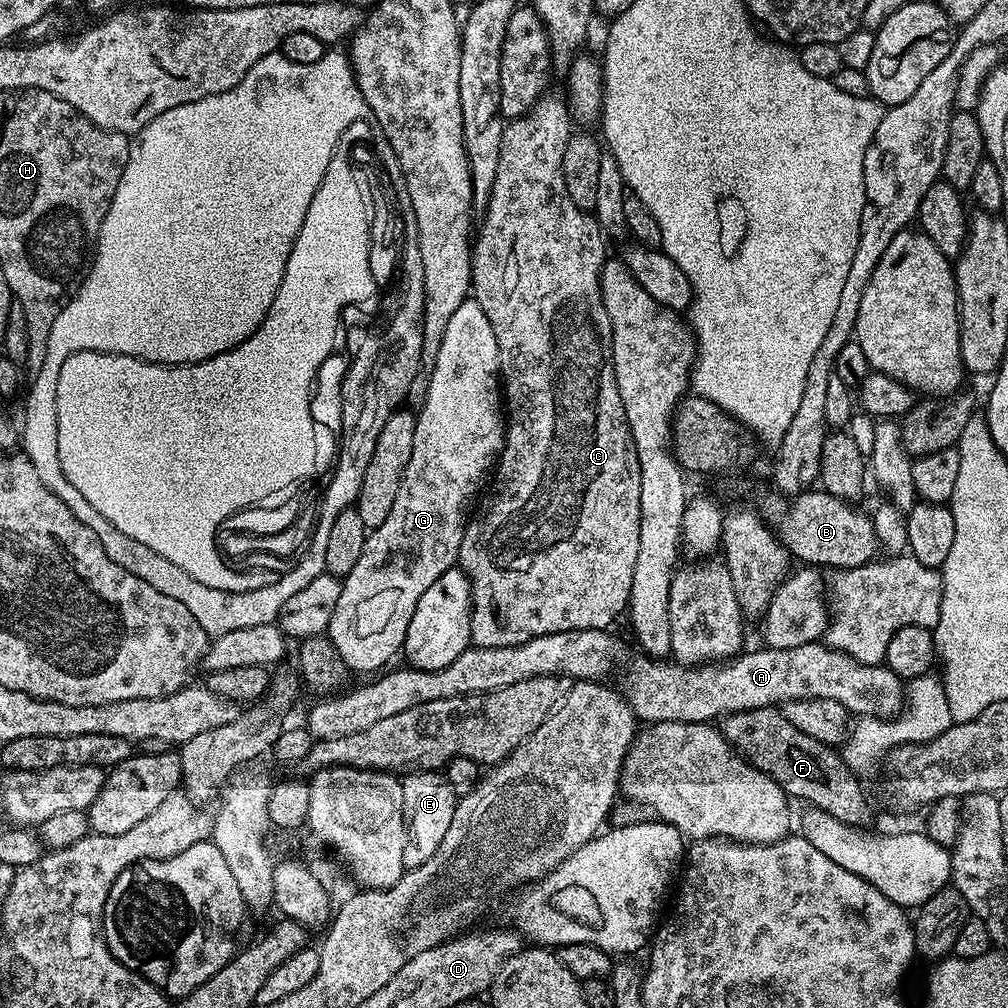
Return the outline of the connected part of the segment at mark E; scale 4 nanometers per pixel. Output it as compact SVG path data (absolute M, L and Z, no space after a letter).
M439 771L409 772L402 780L402 806L404 807L404 841L402 862L405 869L417 868L438 850L450 821L454 818L456 792L448 785L448 779Z

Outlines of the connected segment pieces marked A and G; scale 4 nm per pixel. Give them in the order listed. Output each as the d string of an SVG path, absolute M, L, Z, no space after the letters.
M819 641L788 649L767 646L761 647L761 649L761 652L745 651L727 662L709 662L699 666L659 662L651 656L638 654L632 662L628 662L624 666L622 695L632 707L637 721L647 722L649 725L669 724L670 722L706 724L719 721L735 712L745 712L755 708L770 708L792 700L805 700L806 698L833 699L851 715L860 718L866 716L890 718L903 707L904 682L887 668L887 665L860 664L856 660L850 659L844 652L829 648L828 645Z
M469 298L462 302L462 306L458 306L446 325L446 334L442 334L442 346L438 346L434 374L430 374L429 393L425 405L416 412L414 450L410 450L410 462L404 471L402 486L398 486L398 498L394 498L394 507L390 509L386 522L382 522L382 526L374 530L375 534L369 535L366 546L362 546L362 558L358 558L354 570L343 577L340 605L334 610L334 618L330 618L326 635L332 640L338 654L347 659L353 673L379 673L388 666L383 664L390 663L398 656L404 646L410 618L414 618L414 606L418 606L418 598L422 598L422 594L426 594L426 590L434 586L434 582L438 582L446 570L457 567L468 503L477 499L484 475L491 473L499 461L504 450L505 435L500 355L498 342L494 338L494 326L490 326L490 318L482 314L482 306L478 306L476 299Z

